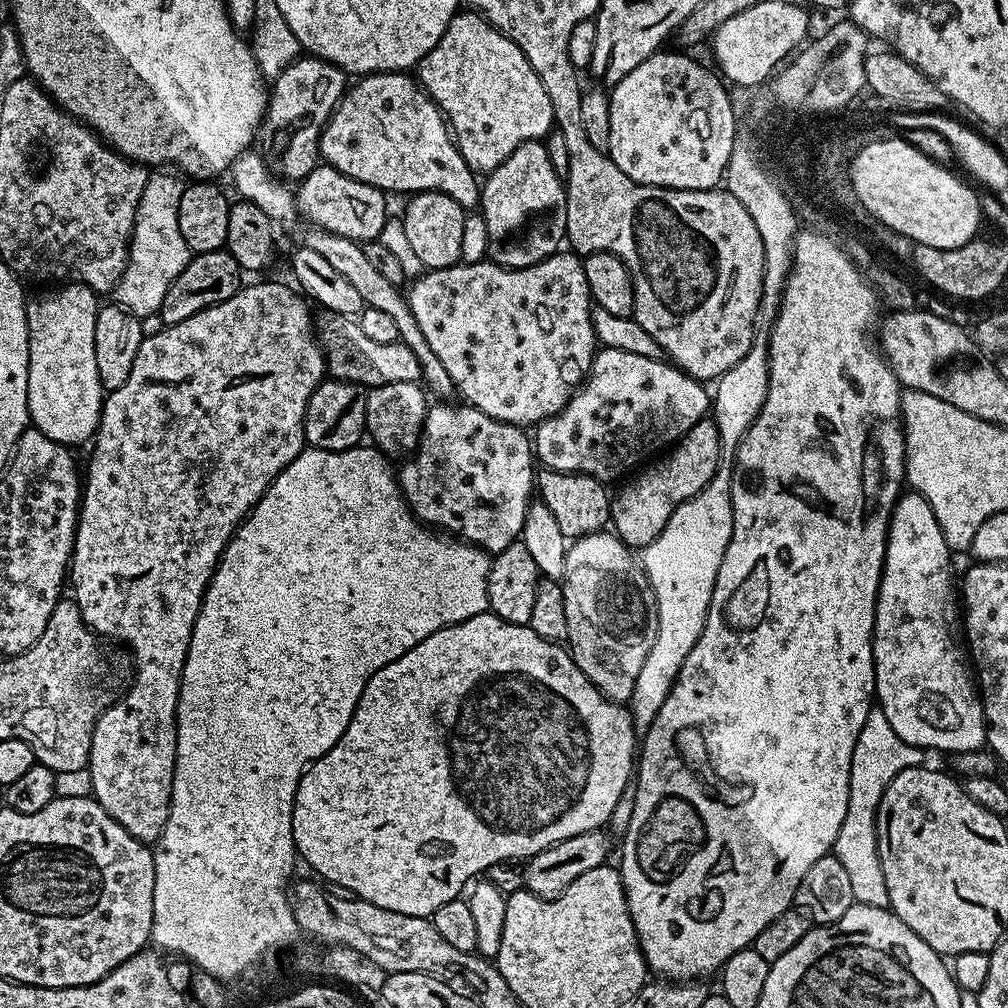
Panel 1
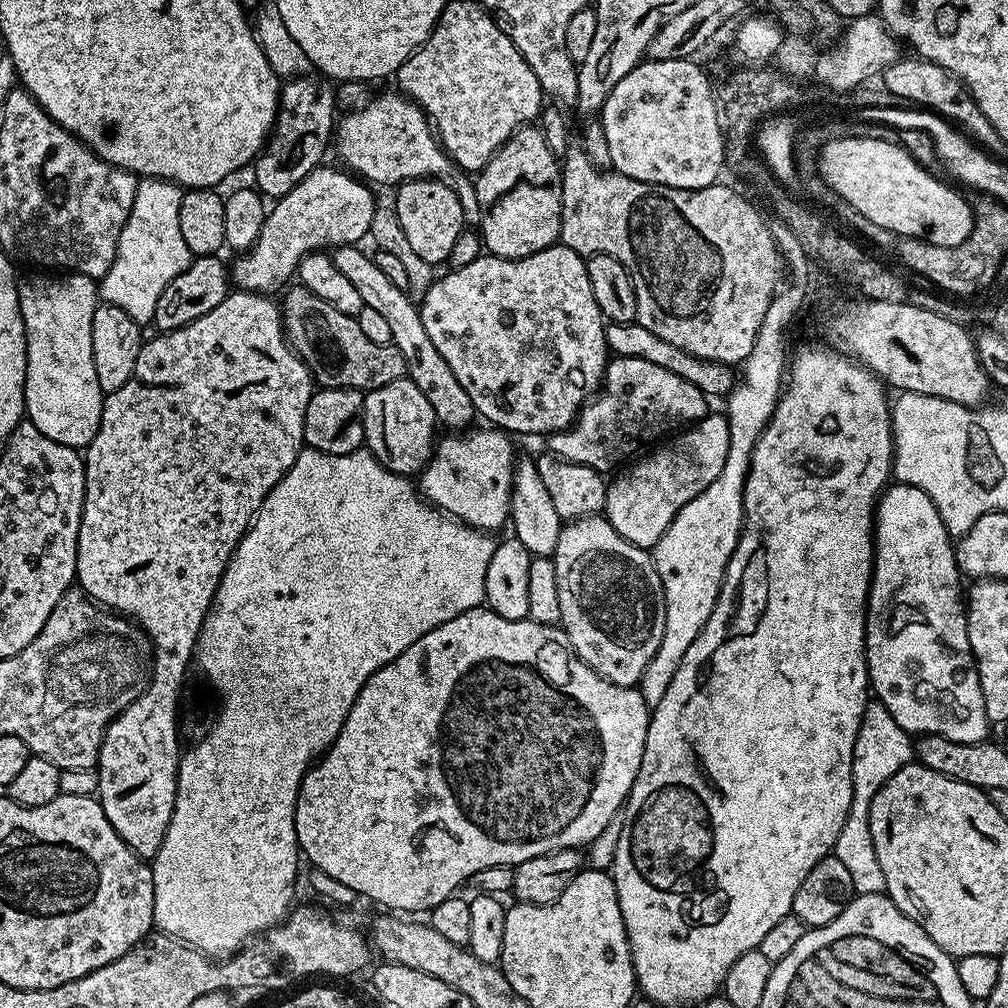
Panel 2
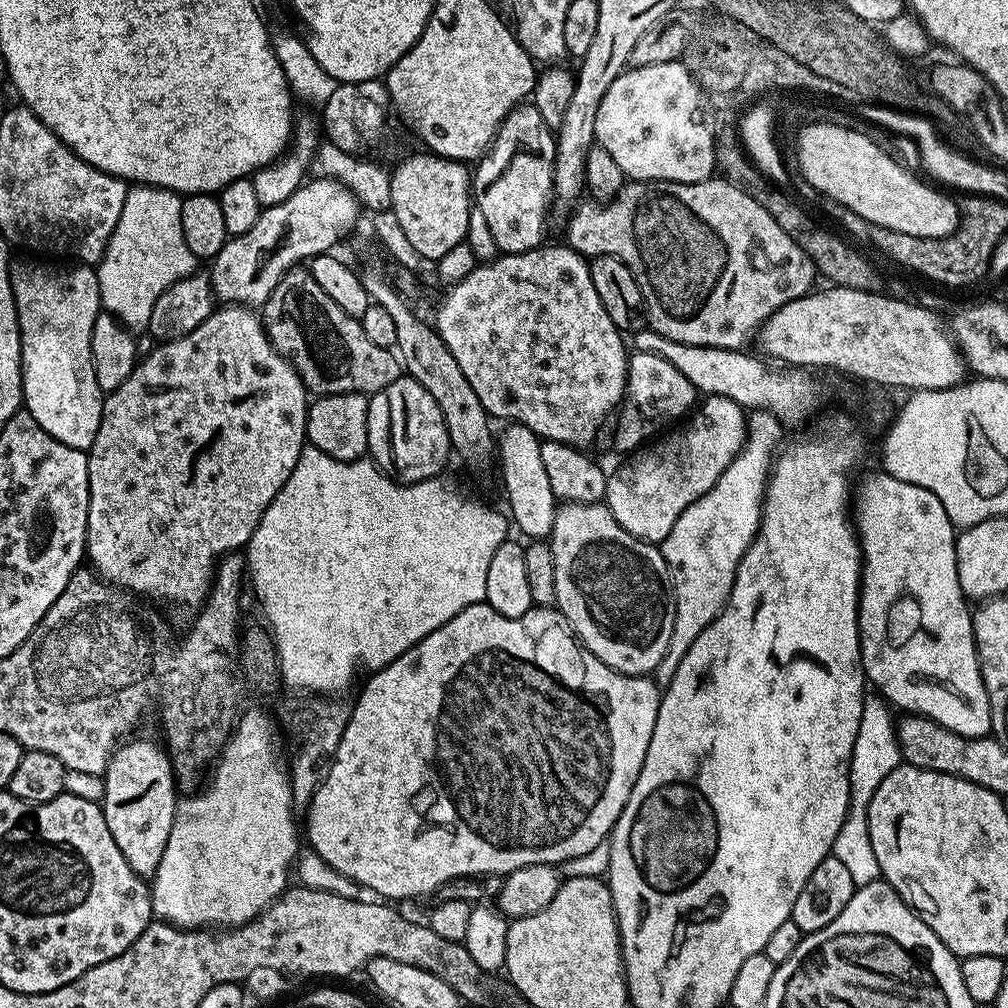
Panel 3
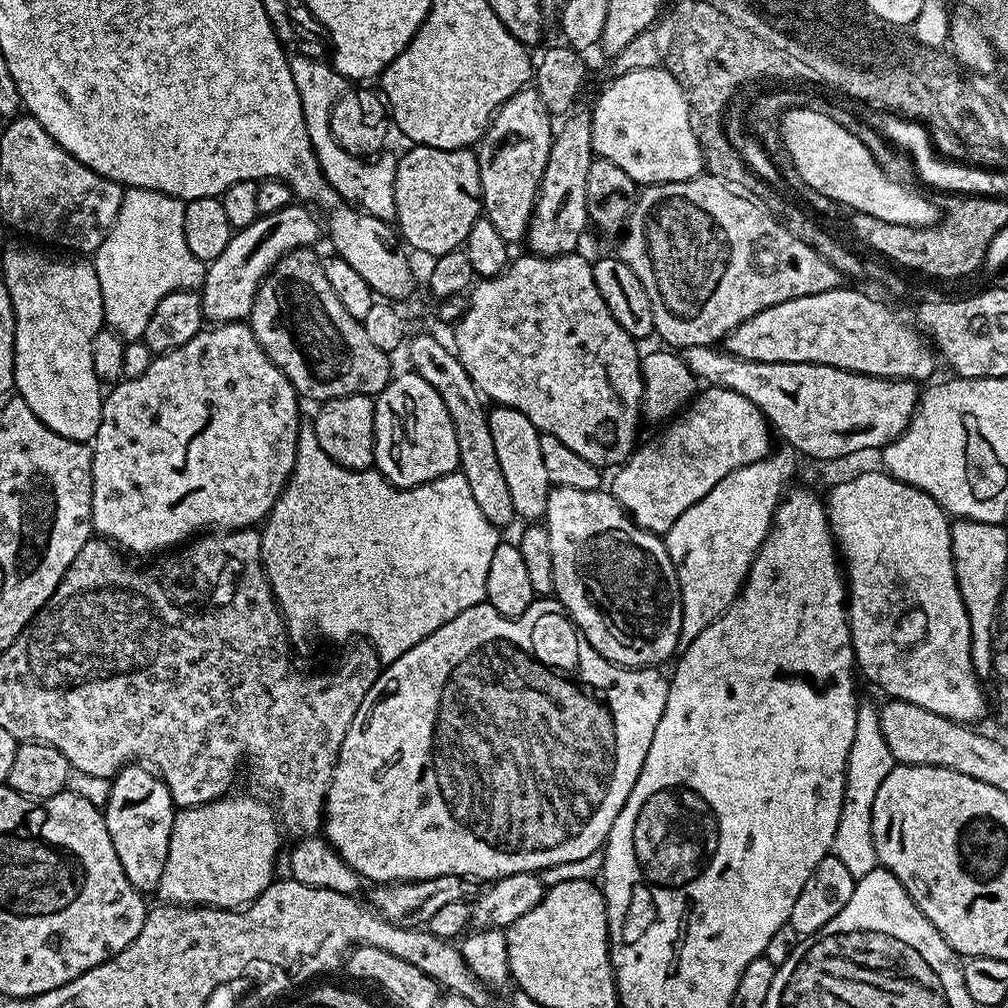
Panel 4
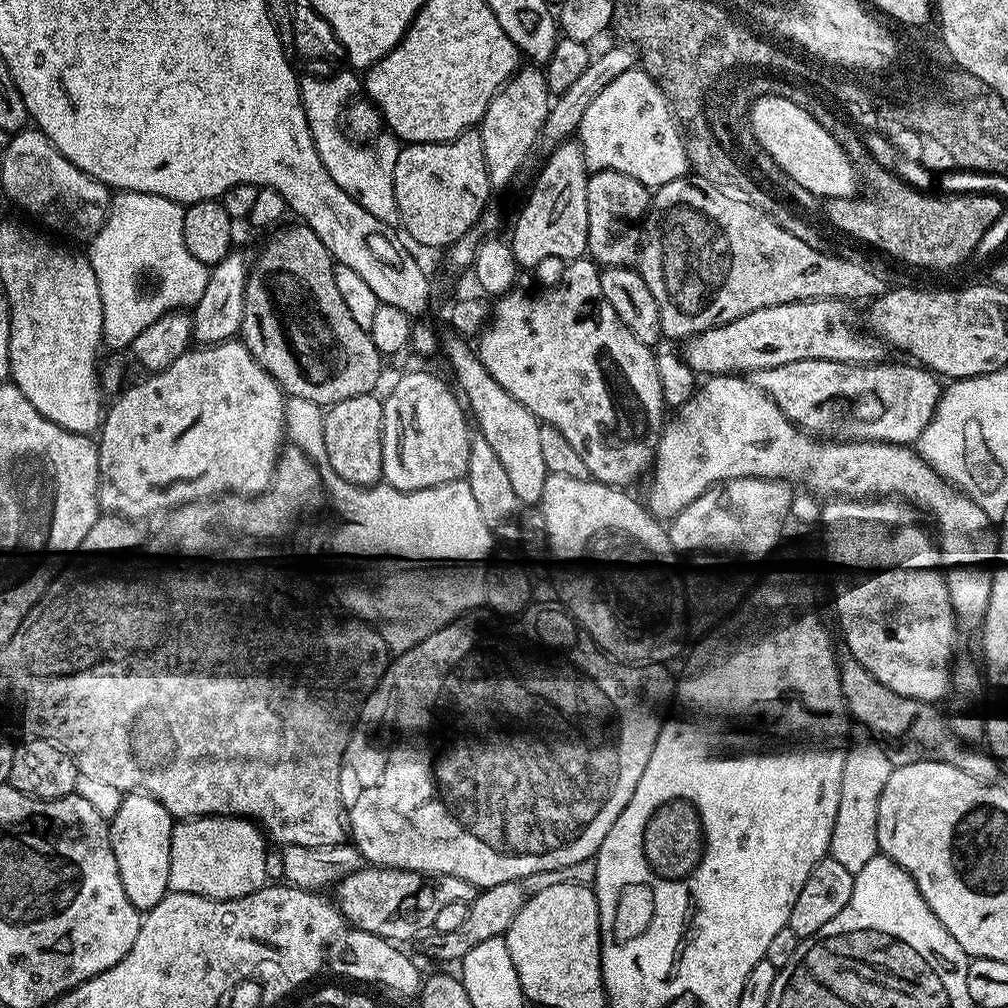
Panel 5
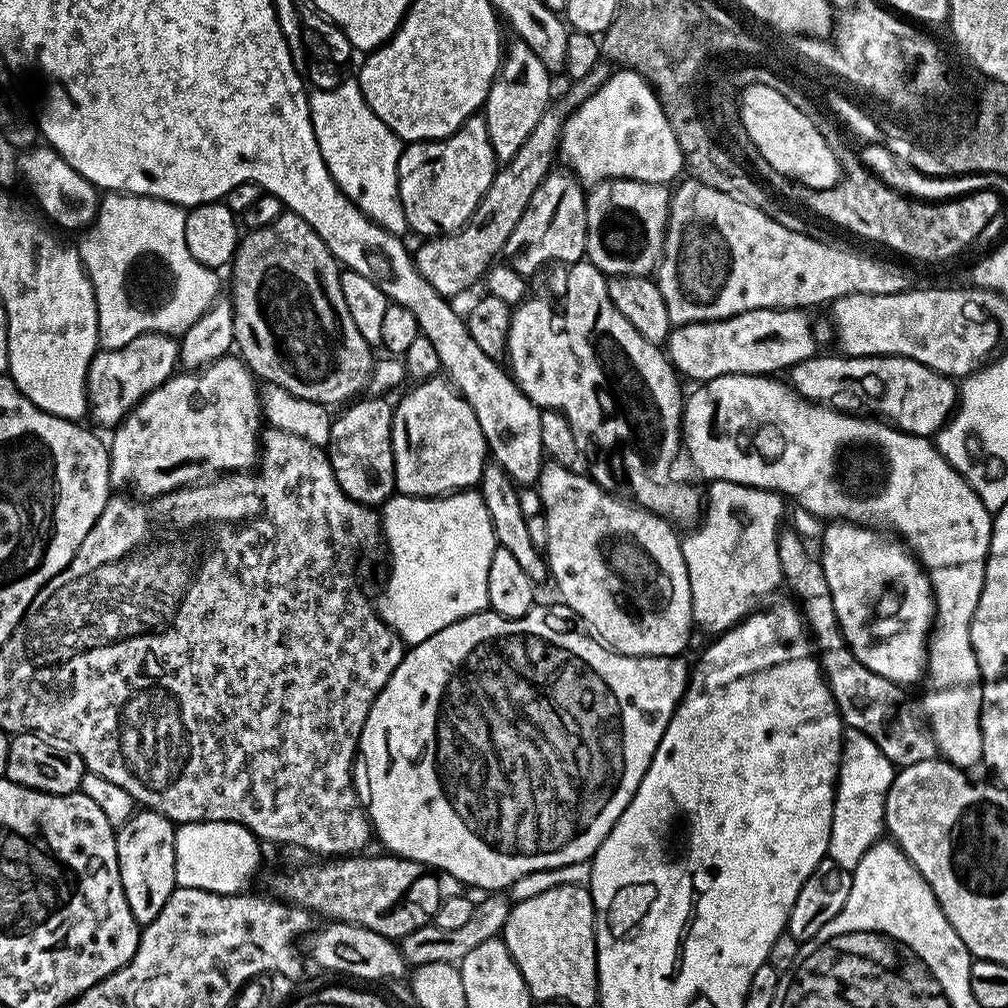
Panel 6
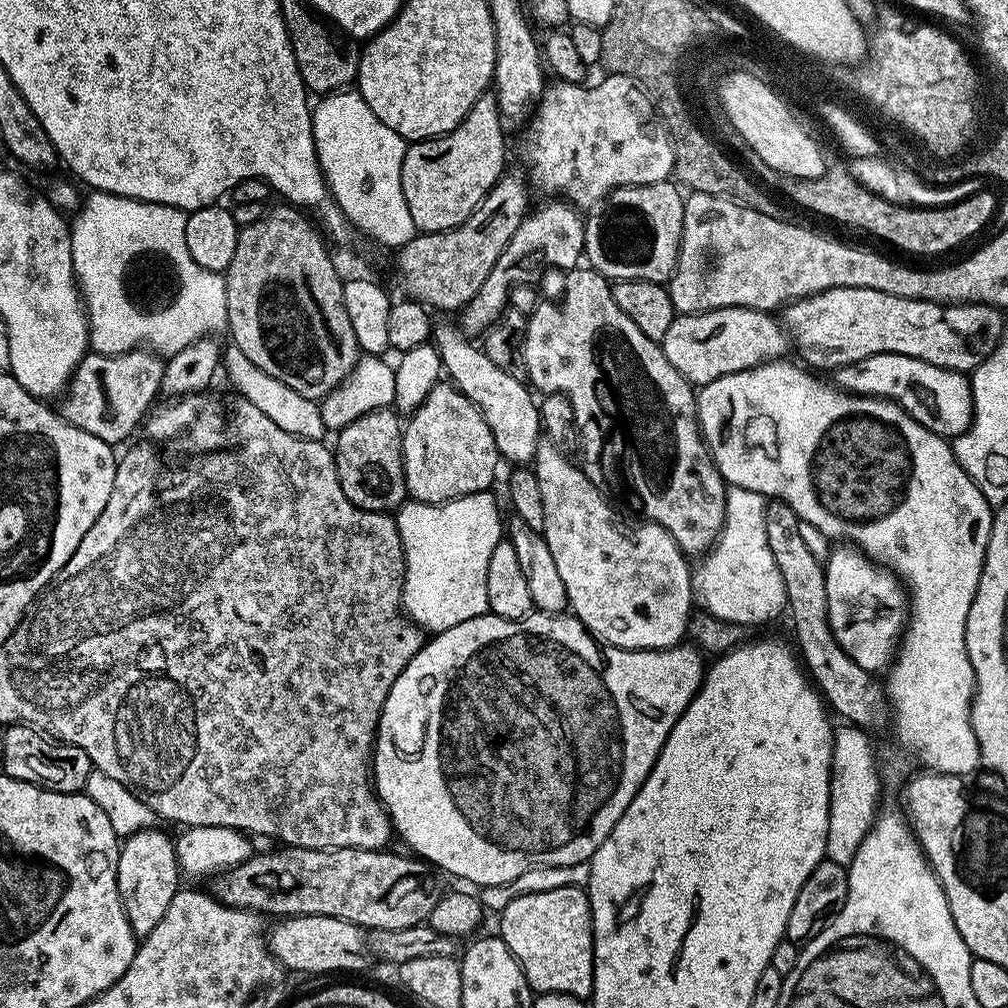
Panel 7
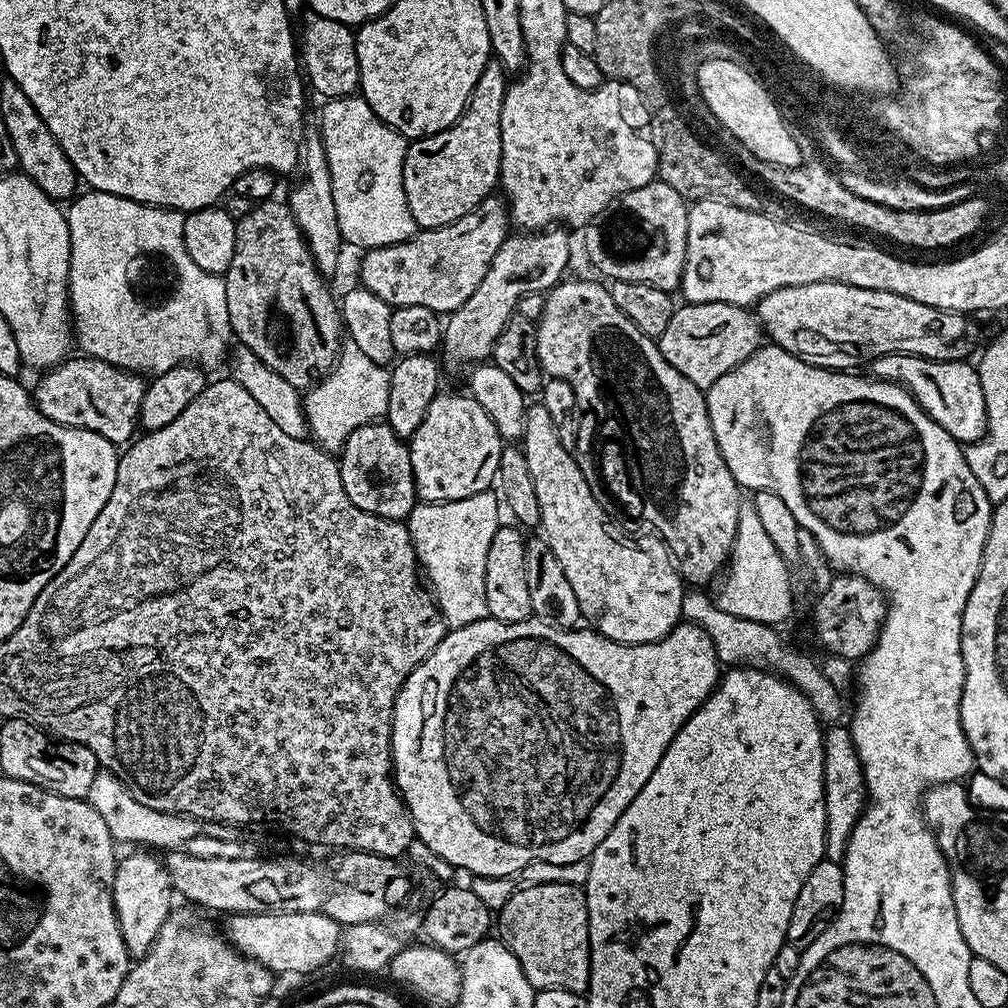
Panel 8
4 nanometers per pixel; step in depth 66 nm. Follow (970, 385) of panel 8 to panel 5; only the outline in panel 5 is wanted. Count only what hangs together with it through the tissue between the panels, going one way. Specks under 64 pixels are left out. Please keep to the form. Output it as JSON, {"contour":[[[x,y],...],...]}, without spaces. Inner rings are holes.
{"contour":[[[806,358],[798,362],[786,362],[786,366],[774,366],[766,370],[758,370],[751,373],[750,379],[757,388],[770,397],[773,402],[782,410],[782,414],[786,414],[786,418],[792,424],[796,425],[801,432],[809,434],[820,434],[816,432],[825,432],[825,437],[835,438],[840,442],[851,442],[853,440],[871,440],[881,444],[907,444],[915,445],[917,438],[922,434],[922,430],[926,430],[926,426],[930,422],[930,418],[934,418],[934,410],[938,406],[942,395],[942,384],[936,373],[929,372],[927,368],[916,362],[907,362],[908,364],[888,364],[889,362],[881,362],[878,364],[847,364],[846,362],[838,362],[837,360],[819,360],[818,358]]]}

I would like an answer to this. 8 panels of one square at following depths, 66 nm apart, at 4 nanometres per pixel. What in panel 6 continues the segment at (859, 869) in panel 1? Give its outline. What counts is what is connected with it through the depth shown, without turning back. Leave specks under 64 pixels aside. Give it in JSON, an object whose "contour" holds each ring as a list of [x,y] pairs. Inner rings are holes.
{"contour":[[[845,727],[827,854],[827,859],[838,862],[842,870],[852,873],[858,862],[862,862],[866,850],[870,850],[870,846],[874,846],[885,835],[886,794],[897,771],[890,758],[886,758],[882,750],[878,750],[878,742],[874,742],[874,738],[866,738],[862,730]]]}

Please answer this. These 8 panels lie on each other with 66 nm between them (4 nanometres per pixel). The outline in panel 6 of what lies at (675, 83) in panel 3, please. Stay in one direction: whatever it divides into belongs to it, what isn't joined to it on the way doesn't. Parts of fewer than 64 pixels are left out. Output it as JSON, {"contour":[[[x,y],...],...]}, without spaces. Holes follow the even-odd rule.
{"contour":[[[631,70],[613,71],[612,77],[597,92],[590,94],[586,102],[582,102],[568,115],[560,135],[558,156],[569,164],[565,165],[585,186],[601,184],[603,180],[641,180],[671,185],[685,171],[684,155],[678,146],[678,138],[666,118],[656,91],[648,81]]]}

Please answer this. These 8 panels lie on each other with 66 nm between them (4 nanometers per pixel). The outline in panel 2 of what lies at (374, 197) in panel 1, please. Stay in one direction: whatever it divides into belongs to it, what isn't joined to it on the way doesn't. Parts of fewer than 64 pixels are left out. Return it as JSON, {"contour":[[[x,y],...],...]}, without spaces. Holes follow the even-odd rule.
{"contour":[[[327,166],[318,167],[306,174],[290,194],[279,197],[273,208],[271,205],[267,209],[262,234],[255,245],[237,255],[236,261],[231,261],[230,280],[237,289],[261,294],[279,293],[289,283],[287,280],[297,275],[301,258],[309,252],[335,250],[344,244],[359,245],[360,239],[369,235],[378,200],[372,197],[373,189],[363,179],[344,172]]]}

